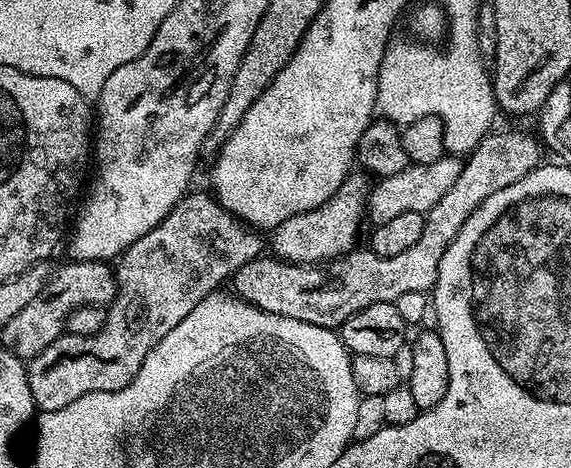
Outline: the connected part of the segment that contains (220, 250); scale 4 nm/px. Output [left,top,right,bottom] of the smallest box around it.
[26,190,263,412]

